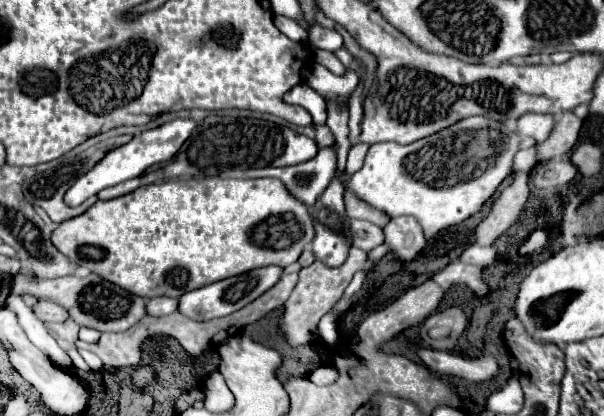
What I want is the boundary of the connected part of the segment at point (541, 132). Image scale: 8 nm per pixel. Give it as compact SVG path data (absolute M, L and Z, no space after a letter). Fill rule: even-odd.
M528 114L518 120L518 130L520 136L524 138L534 138L536 142L544 142L554 128L554 116L544 116L544 114Z

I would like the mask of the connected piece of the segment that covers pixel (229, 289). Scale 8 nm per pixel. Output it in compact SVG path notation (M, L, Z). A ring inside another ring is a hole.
M264 266L264 268L256 268L248 274L242 274L242 276L232 276L232 278L226 278L226 280L220 280L220 282L214 282L210 286L204 286L204 288L198 288L198 290L192 290L188 294L184 294L180 298L180 312L186 314L188 318L194 318L194 320L212 320L212 318L220 318L220 316L228 316L240 308L244 308L246 304L250 304L252 300L260 298L264 292L268 292L272 286L276 286L280 282L284 274L284 268L282 266Z

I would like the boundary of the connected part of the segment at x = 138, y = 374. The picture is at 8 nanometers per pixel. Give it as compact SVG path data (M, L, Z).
M140 366L140 368L136 368L136 372L132 374L132 382L140 390L146 388L148 384L152 384L154 382L154 370L152 370L152 366Z

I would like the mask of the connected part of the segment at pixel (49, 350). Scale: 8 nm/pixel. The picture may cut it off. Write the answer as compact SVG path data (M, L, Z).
M8 304L8 308L12 312L16 312L28 340L38 348L42 350L50 362L54 362L56 366L62 366L62 368L70 368L72 366L72 358L66 354L64 348L60 348L60 344L50 336L50 332L46 330L46 326L34 316L34 312L26 306L26 304Z

